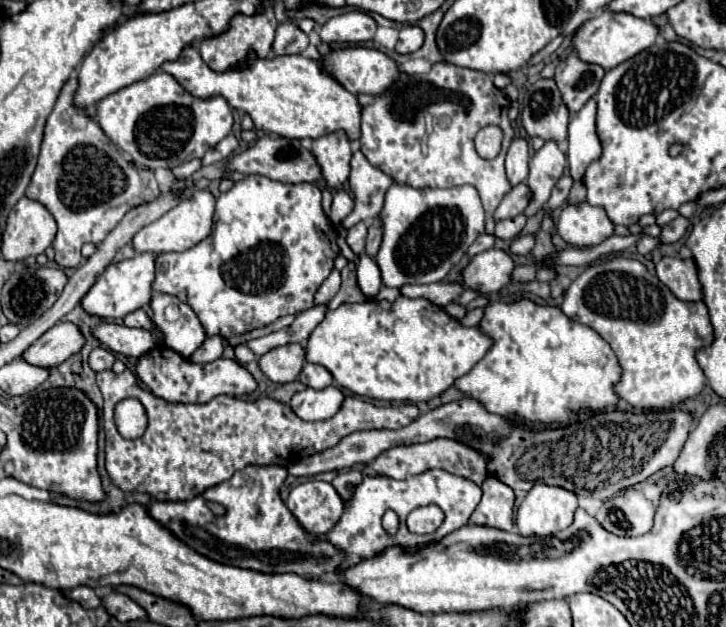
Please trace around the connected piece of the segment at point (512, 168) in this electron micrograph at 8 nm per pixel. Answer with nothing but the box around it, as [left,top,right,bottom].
[506,137,530,185]

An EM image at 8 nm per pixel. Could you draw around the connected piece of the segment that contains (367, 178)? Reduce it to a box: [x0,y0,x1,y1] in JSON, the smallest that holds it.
[342,151,394,229]

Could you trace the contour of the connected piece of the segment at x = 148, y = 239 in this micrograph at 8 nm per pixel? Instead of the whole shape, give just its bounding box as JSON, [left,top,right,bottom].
[132,189,214,253]

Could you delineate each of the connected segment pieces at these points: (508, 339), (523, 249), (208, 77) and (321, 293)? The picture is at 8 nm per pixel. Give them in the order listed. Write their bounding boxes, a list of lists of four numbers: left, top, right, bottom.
[[454,297,622,425],[509,235,535,255],[160,47,362,141],[314,269,340,305]]

